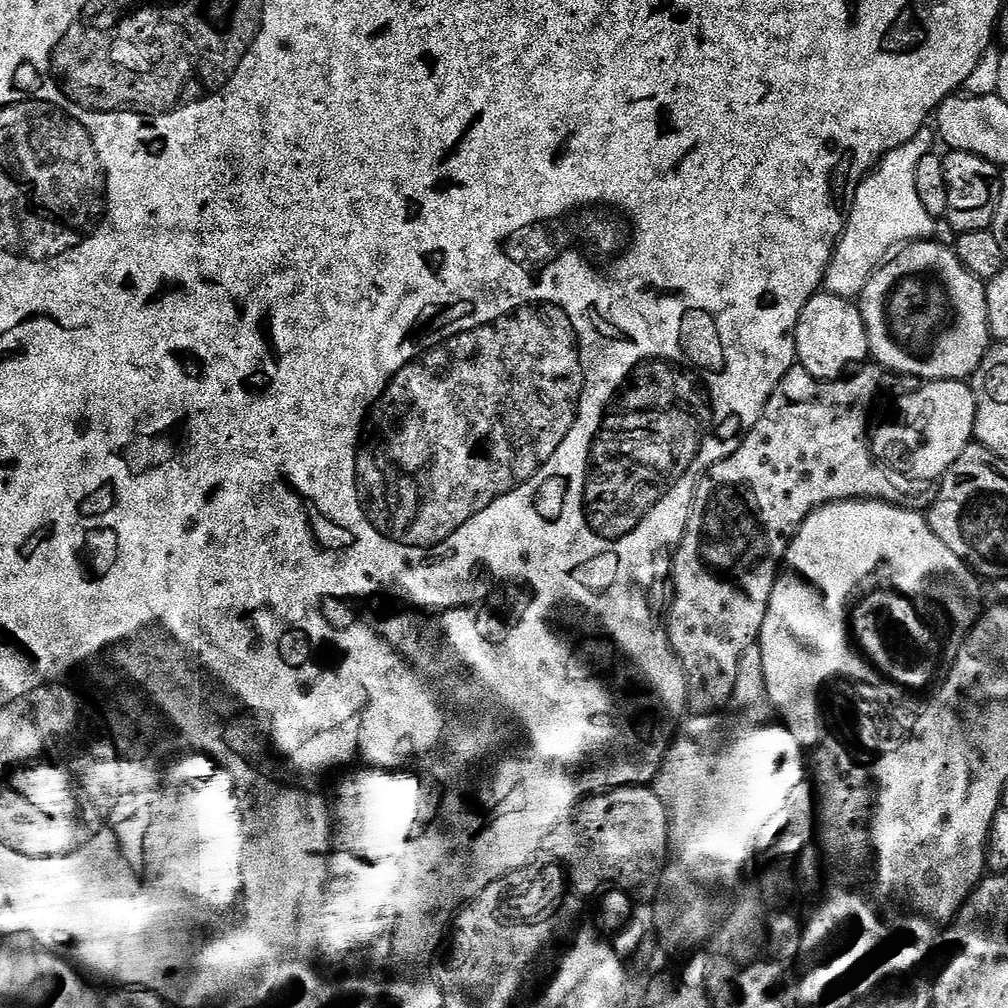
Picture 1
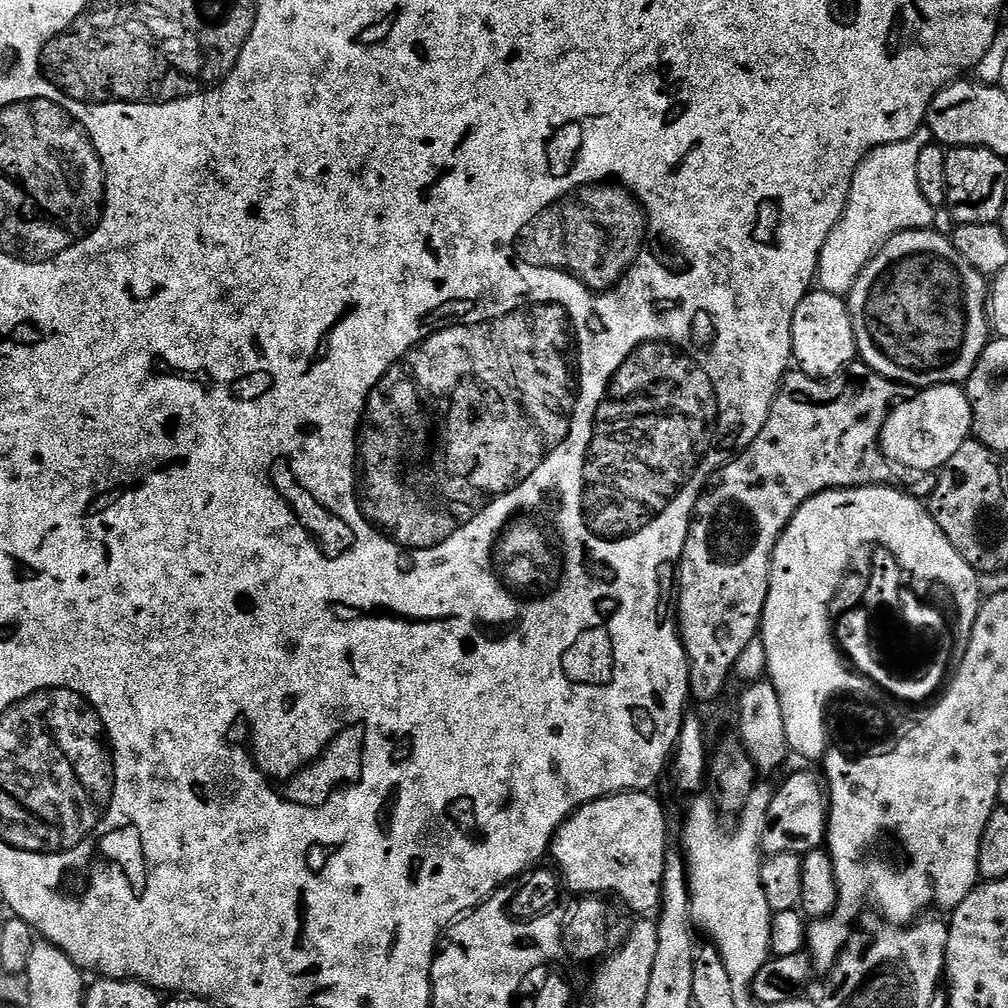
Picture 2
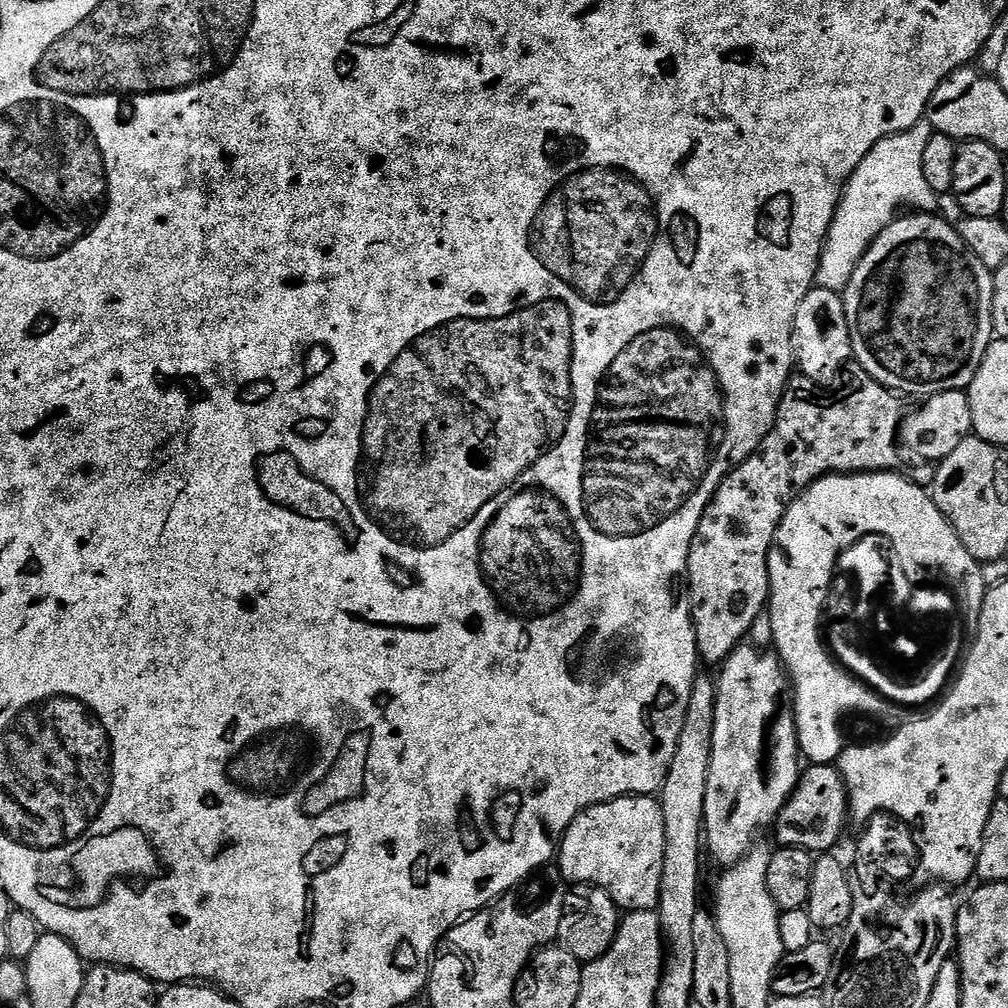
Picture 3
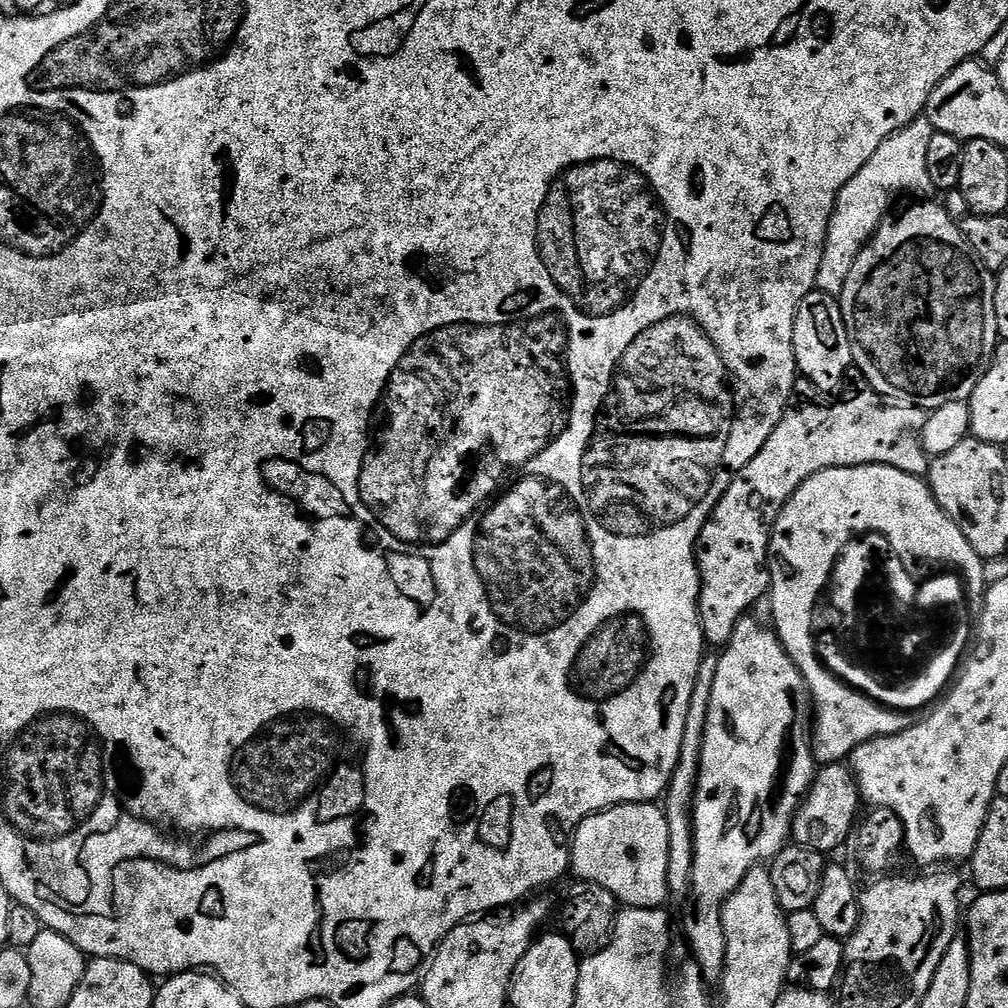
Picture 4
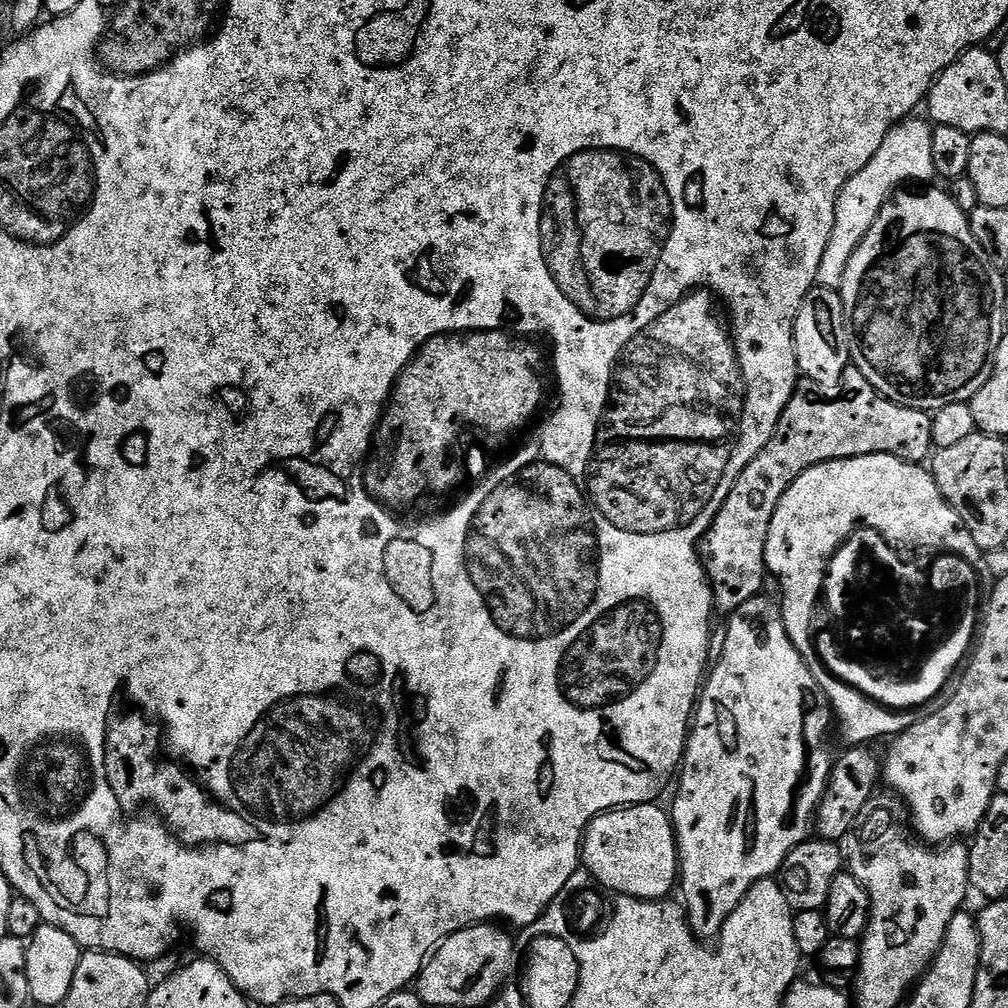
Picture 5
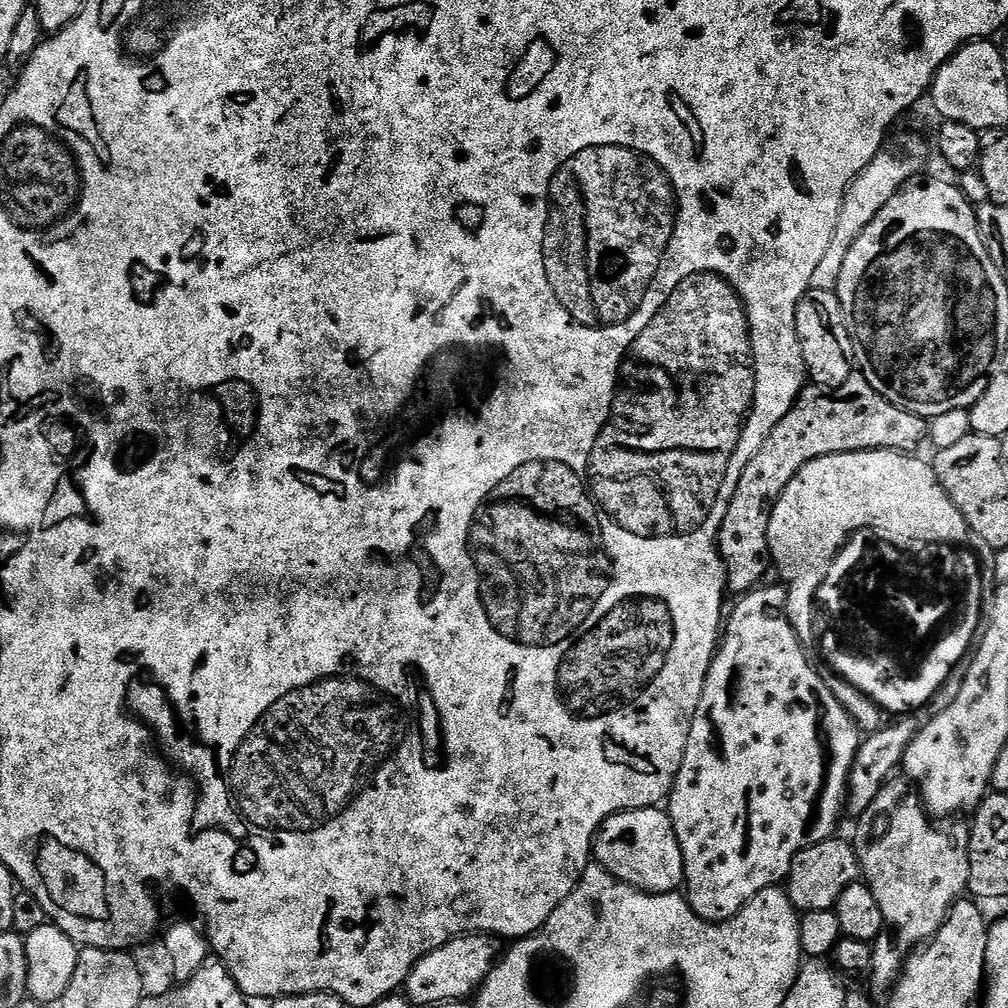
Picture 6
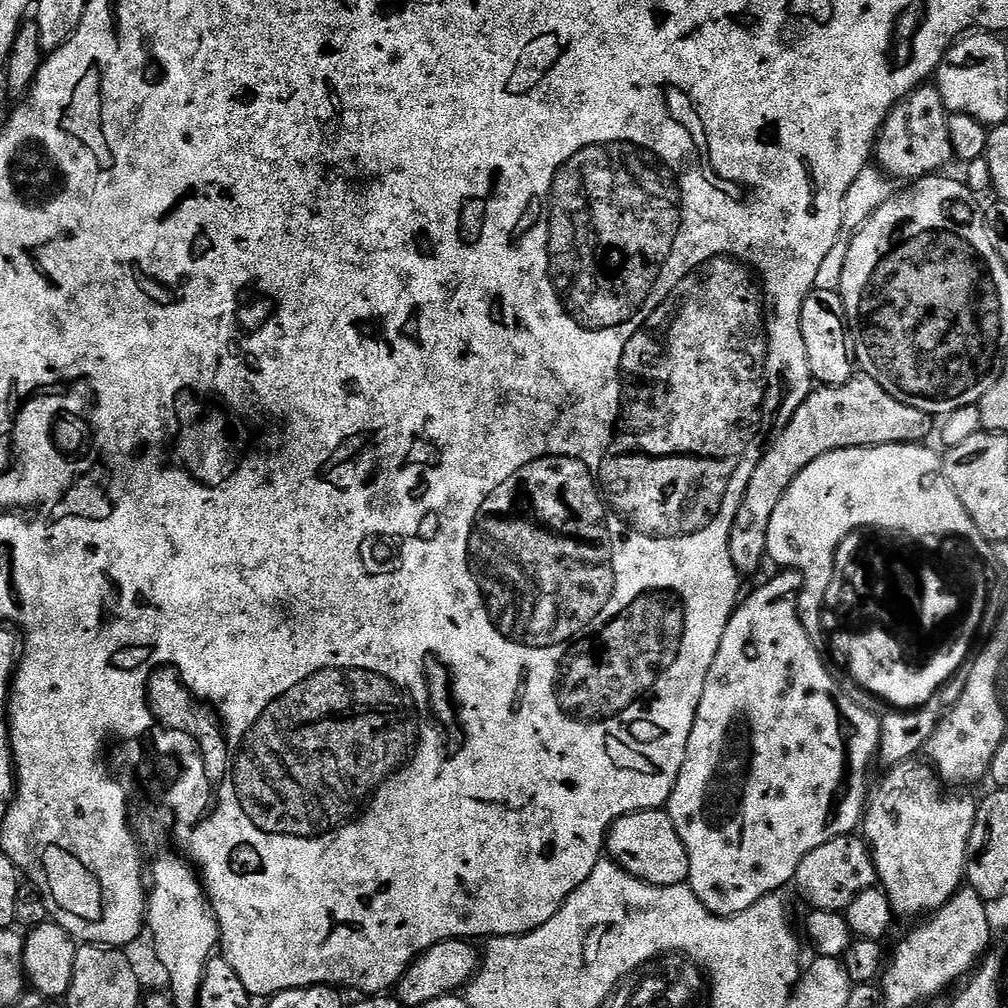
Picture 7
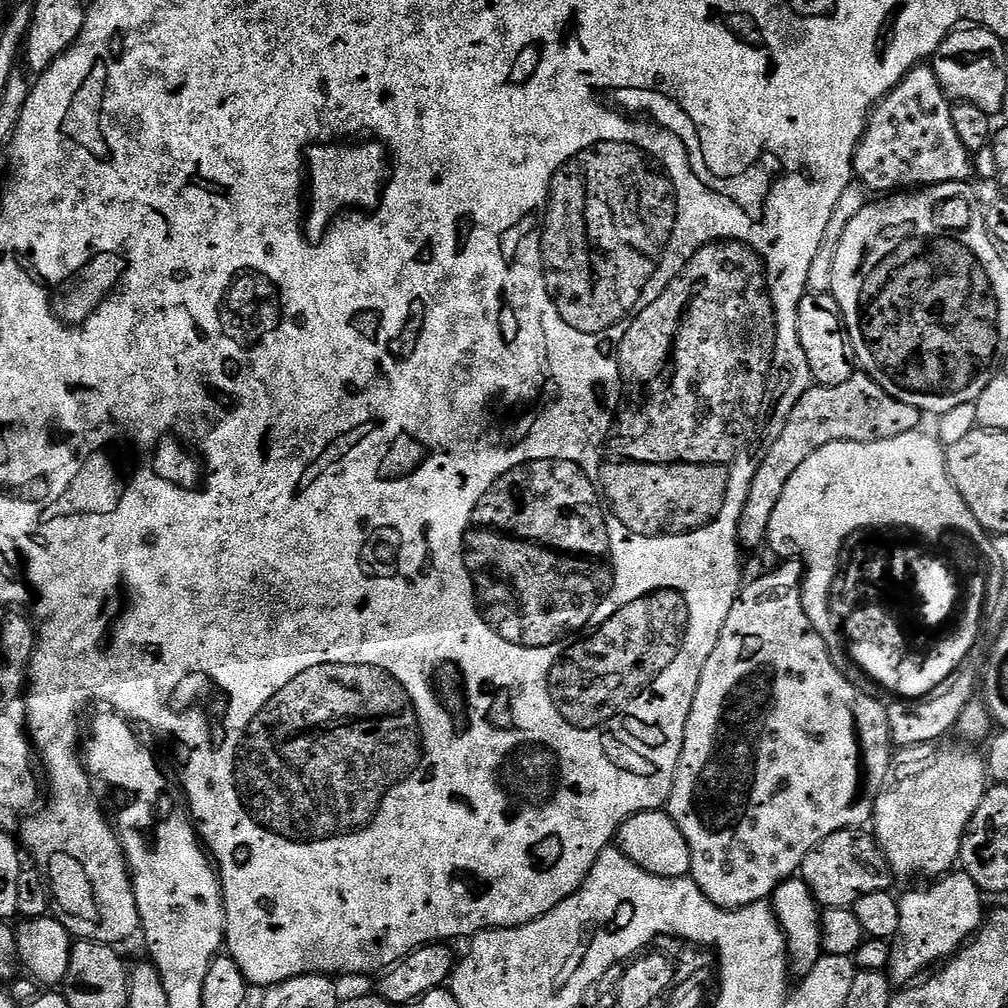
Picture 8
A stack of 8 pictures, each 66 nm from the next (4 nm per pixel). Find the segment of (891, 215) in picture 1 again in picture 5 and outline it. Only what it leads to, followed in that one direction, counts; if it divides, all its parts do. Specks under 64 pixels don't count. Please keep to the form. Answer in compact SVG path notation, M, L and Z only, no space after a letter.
M909 118L892 127L882 146L878 146L874 158L870 158L870 162L866 162L866 166L862 166L862 170L858 170L858 174L854 174L854 178L850 178L846 186L842 186L834 210L834 230L830 230L830 242L826 242L826 254L822 254L822 262L818 266L816 282L819 287L839 289L842 278L846 278L846 266L850 266L850 258L854 258L854 250L858 250L862 238L866 238L870 226L874 226L885 202L891 200L898 190L903 189L907 180L928 180L936 176L934 158L930 154L933 125L927 119L916 119Z

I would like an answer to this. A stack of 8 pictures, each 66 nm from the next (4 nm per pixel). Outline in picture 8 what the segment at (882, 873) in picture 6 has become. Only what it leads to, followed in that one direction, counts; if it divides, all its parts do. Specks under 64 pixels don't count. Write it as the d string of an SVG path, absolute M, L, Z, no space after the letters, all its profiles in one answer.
M948 742L919 744L895 753L895 763L888 769L888 777L878 794L870 825L882 854L886 854L886 862L892 867L893 877L916 876L919 872L925 872L928 878L939 878L957 867L964 832L990 787L984 756L971 747L960 747L964 748L951 748Z

